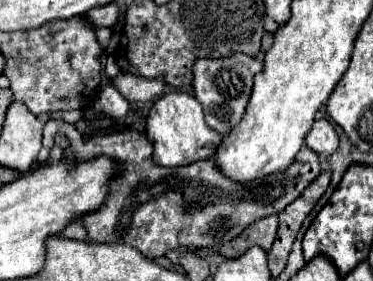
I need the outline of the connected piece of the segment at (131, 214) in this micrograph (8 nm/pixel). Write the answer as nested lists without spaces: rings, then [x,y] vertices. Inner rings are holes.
[[[49,119],[43,130],[43,146],[51,149],[56,135],[69,137],[77,161],[107,155],[121,163],[121,173],[111,181],[111,193],[105,205],[97,213],[83,217],[89,241],[125,243],[139,249],[149,259],[161,257],[179,245],[193,249],[225,245],[261,217],[281,213],[321,173],[317,153],[305,145],[287,171],[271,173],[255,181],[233,181],[223,175],[213,161],[197,161],[195,165],[175,169],[157,165],[153,161],[153,141],[145,133],[133,129],[83,139],[74,125],[61,119]]]

